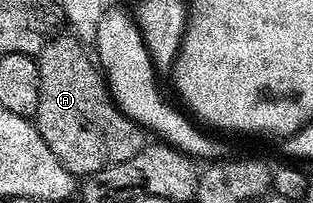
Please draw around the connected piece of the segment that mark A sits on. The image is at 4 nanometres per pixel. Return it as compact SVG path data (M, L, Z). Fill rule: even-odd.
M72 35L53 37L38 54L40 90L38 111L34 118L35 127L42 135L46 147L54 151L62 167L80 179L102 171L114 163L126 163L126 159L134 159L134 155L141 153L146 144L145 130L117 107L103 72L98 68L97 62L91 56L88 58L88 55L89 50L81 46Z

